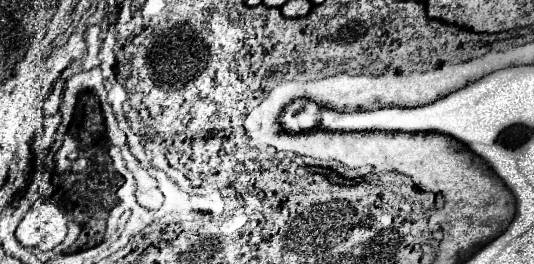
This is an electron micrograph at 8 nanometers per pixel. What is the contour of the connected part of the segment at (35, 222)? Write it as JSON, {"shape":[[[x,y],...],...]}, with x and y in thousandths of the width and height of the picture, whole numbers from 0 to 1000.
{"shape":[[[71,758],[30,864],[30,902],[49,939],[105,939],[124,894],[124,818],[94,765]]]}

